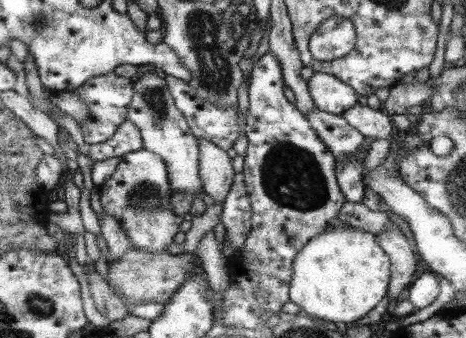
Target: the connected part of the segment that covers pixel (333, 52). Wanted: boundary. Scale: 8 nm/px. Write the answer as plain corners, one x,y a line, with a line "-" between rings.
327,18
310,37
313,58
320,61
343,59
353,52
357,42
353,22
348,18

